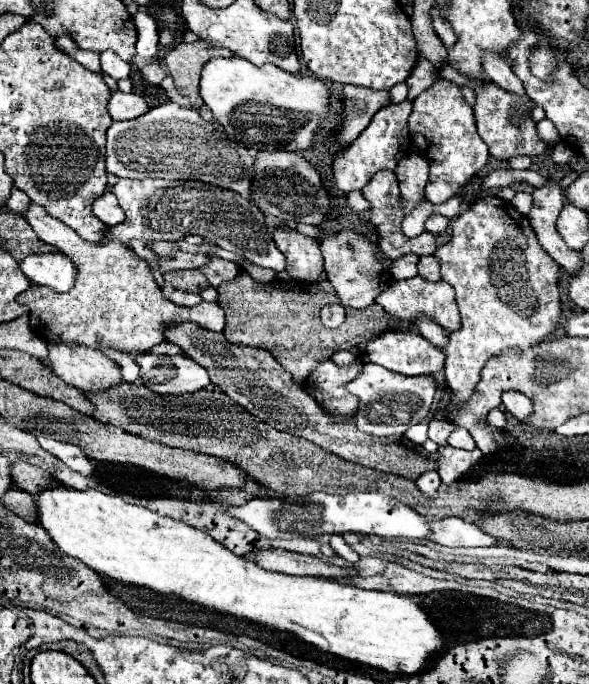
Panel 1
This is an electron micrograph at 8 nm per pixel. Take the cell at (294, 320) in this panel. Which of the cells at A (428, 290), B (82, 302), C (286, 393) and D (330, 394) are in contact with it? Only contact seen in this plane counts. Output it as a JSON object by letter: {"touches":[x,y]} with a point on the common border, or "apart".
{"A":{"touches":[391,315]},"B":{"touches":[224,315]},"C":{"touches":[269,352]},"D":{"touches":[314,369]}}

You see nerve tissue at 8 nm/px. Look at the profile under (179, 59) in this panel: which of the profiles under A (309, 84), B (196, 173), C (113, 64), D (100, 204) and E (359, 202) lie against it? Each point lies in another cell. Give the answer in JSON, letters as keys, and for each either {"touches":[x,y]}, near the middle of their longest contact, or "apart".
{"A":{"touches":[201,73]},"B":{"touches":[192,106]},"C":"apart","D":"apart","E":"apart"}

